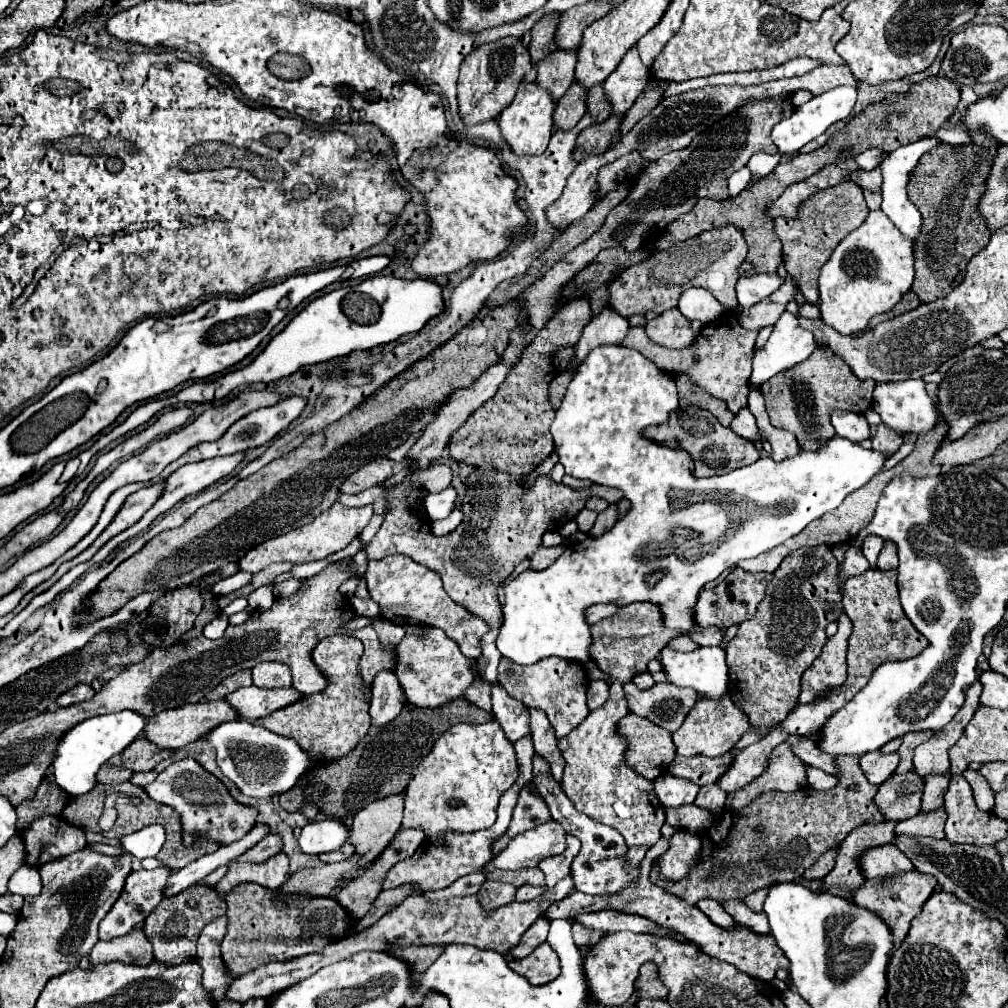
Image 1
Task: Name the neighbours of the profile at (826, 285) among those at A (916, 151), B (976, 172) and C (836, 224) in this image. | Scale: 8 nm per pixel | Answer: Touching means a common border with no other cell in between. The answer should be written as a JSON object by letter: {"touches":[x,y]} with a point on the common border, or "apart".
{"A":{"touches":[896,226]},"B":{"touches":[913,265]},"C":{"touches":[832,253]}}

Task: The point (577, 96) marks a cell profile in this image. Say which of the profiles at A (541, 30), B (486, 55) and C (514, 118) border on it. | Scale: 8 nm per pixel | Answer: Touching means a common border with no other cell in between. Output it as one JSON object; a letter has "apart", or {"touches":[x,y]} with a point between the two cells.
{"A":"apart","B":"apart","C":{"touches":[552,116]}}

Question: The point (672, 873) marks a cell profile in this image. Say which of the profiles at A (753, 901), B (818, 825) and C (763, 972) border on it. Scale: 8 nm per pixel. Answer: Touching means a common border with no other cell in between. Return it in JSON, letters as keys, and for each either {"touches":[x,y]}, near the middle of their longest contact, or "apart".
{"A":"apart","B":{"touches":[688,871]},"C":{"touches":[669,843]}}

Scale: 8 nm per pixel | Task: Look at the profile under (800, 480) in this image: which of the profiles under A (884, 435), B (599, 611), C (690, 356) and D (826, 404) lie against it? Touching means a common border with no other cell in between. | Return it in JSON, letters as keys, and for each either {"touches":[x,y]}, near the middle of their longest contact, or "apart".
{"A":{"touches":[879,452]},"B":{"touches":[596,604]},"C":{"touches":[646,358]},"D":{"touches":[820,447]}}

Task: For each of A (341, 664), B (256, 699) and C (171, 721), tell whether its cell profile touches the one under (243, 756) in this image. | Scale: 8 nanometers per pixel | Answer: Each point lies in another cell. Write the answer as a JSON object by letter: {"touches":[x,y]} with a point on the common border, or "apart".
{"A":{"touches":[289,737]},"B":{"touches":[246,719]},"C":{"touches":[220,724]}}

